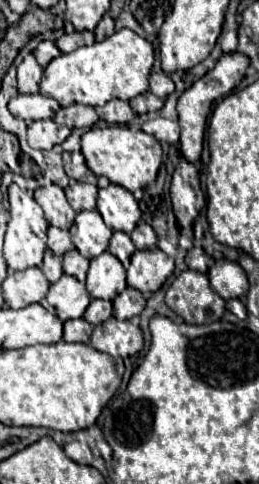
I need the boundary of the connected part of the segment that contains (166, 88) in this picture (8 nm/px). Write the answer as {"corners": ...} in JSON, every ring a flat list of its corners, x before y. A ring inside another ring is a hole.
{"corners":[[151,74,151,78,149,78,149,90,155,94,155,96,159,96,159,98,167,98,173,90,175,90,175,86,173,86,173,80,167,76,167,74]]}

